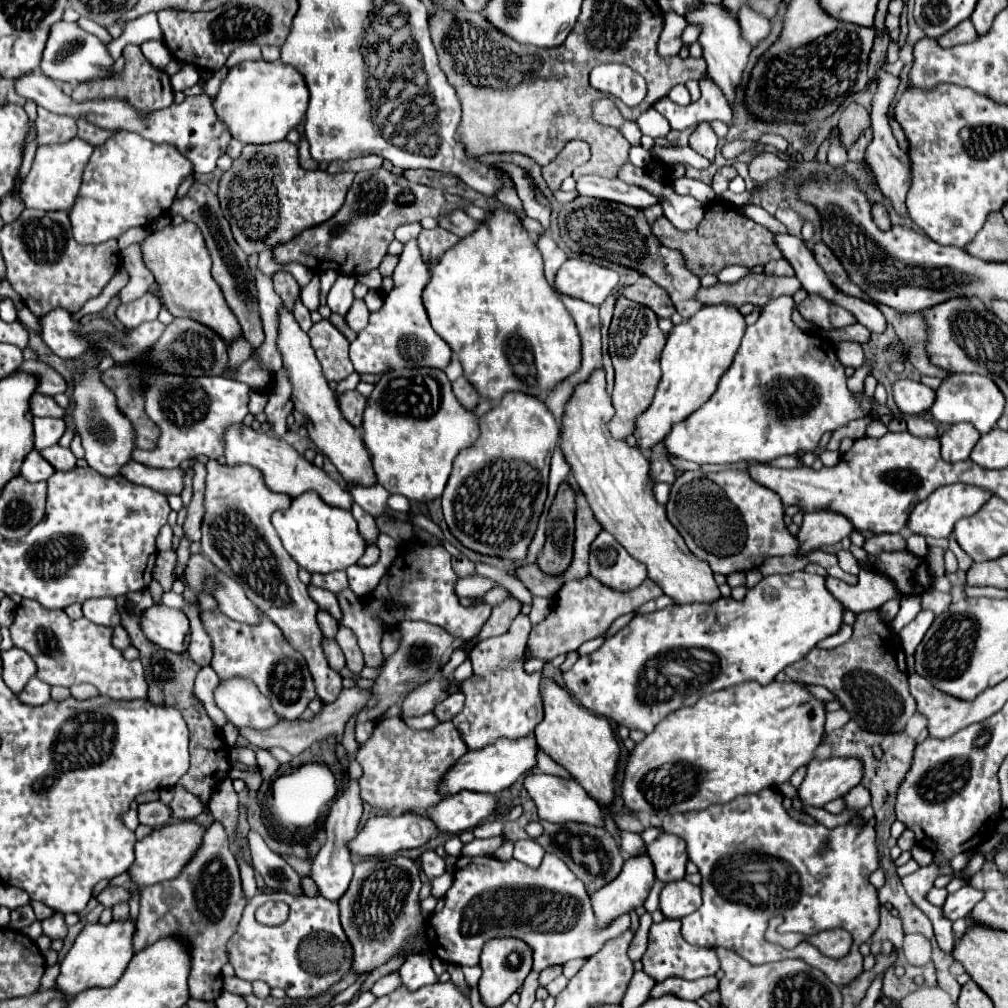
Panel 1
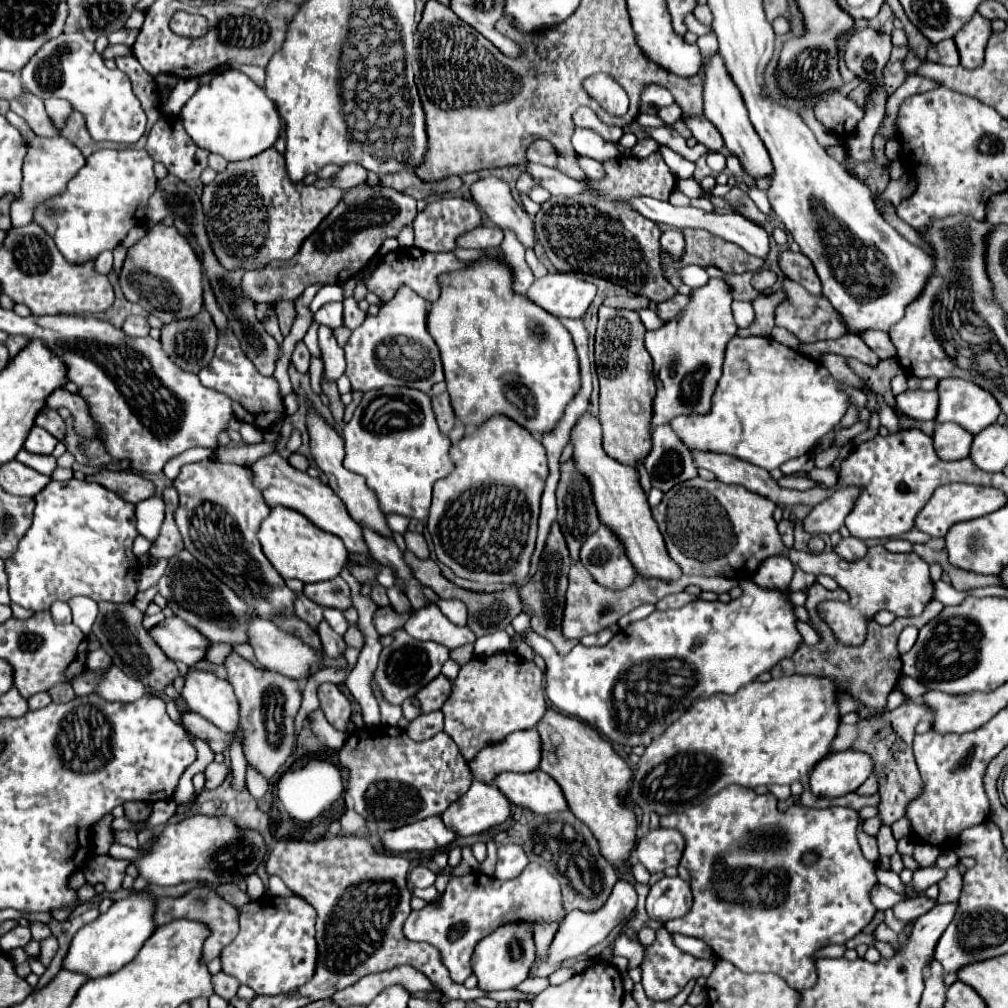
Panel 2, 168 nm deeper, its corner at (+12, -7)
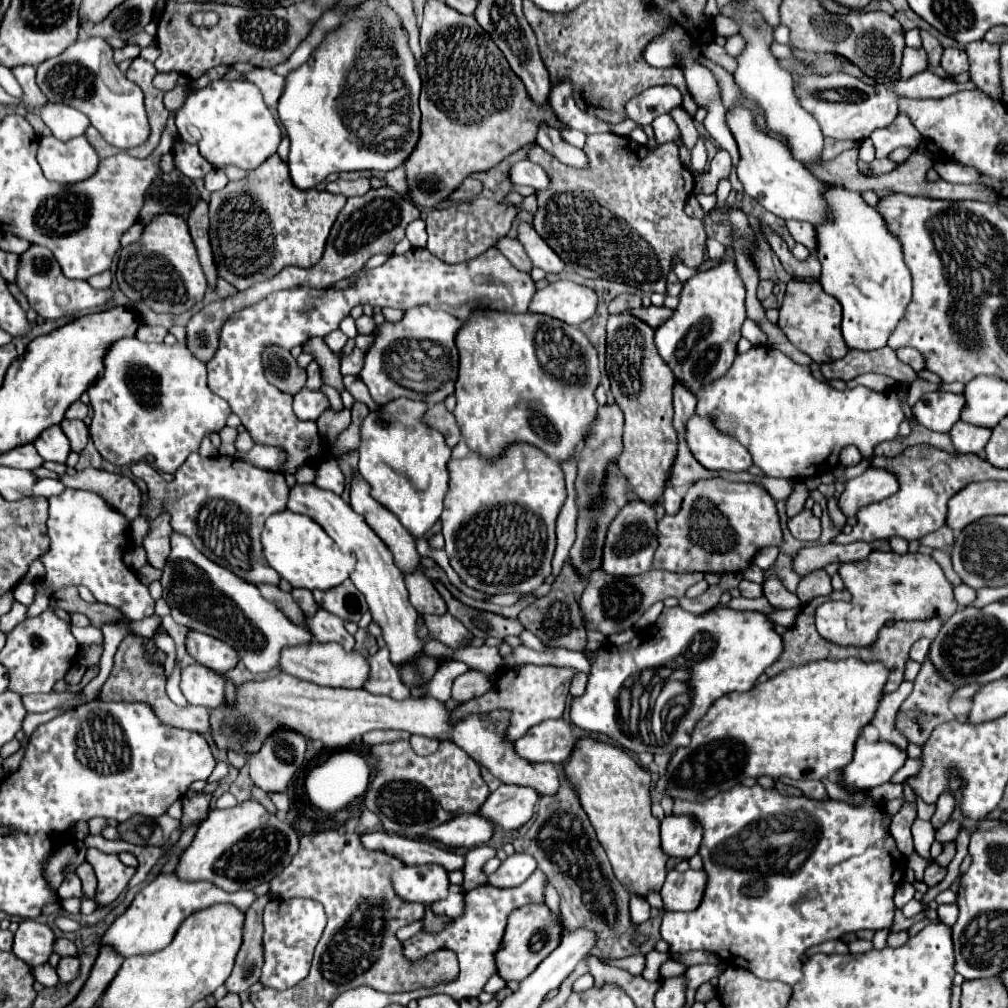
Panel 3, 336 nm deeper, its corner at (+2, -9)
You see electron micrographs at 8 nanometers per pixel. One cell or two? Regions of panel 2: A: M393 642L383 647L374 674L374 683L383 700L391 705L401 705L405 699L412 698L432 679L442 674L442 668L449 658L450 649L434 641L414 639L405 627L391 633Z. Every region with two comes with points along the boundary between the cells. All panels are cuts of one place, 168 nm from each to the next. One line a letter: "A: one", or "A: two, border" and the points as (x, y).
A: one

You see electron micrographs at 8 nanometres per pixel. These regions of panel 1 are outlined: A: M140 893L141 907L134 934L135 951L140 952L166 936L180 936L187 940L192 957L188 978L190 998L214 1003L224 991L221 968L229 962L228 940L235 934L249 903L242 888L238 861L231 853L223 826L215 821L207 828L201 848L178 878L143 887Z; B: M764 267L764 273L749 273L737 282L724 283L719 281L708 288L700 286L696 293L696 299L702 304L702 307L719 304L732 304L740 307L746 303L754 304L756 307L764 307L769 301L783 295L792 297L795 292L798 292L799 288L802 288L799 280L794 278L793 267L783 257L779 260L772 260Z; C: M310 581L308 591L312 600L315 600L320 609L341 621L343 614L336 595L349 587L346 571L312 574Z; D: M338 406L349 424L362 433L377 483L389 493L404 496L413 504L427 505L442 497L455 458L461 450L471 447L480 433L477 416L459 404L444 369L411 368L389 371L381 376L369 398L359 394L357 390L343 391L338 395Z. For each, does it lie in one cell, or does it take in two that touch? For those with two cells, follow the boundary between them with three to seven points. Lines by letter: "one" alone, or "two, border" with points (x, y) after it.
A: one
B: two, border (763, 273), (778, 275), (793, 277)
C: two, border (310, 585), (325, 588), (336, 594)
D: two, border (367, 398), (362, 414), (361, 431)

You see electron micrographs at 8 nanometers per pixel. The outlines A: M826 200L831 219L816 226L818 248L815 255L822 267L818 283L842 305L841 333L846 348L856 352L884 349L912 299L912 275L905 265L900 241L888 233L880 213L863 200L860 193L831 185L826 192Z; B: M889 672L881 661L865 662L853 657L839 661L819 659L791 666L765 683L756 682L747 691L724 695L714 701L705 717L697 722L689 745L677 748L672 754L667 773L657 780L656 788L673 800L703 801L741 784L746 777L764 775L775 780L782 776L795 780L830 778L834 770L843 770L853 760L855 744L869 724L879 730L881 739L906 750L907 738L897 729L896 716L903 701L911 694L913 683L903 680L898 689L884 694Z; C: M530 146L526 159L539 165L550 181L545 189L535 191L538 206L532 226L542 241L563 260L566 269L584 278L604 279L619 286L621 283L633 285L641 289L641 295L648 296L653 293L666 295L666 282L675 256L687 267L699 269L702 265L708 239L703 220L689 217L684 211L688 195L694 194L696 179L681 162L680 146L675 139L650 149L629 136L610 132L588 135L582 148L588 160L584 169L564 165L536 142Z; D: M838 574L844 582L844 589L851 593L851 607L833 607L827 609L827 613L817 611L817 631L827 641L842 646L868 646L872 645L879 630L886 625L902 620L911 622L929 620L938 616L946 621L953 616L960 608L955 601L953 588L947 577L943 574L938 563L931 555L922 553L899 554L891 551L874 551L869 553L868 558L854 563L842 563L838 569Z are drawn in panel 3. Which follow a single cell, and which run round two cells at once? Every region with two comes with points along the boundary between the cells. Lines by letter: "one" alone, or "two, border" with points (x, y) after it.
A: one
B: two, border (884, 694), (878, 704), (872, 723)
C: one
D: one

